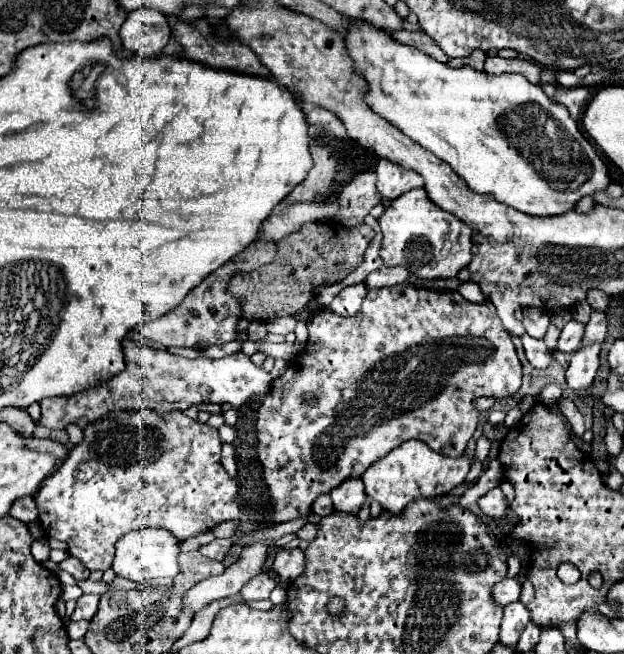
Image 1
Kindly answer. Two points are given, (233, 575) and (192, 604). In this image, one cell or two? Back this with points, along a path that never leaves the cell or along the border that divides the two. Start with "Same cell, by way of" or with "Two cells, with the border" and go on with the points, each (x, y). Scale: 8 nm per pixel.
Same cell, by way of (212, 589)

